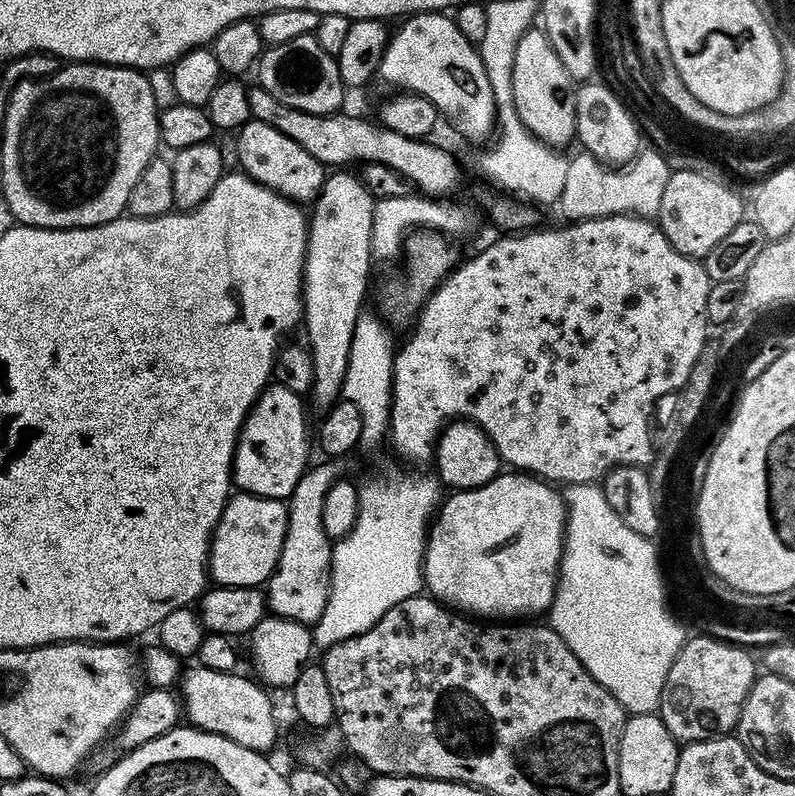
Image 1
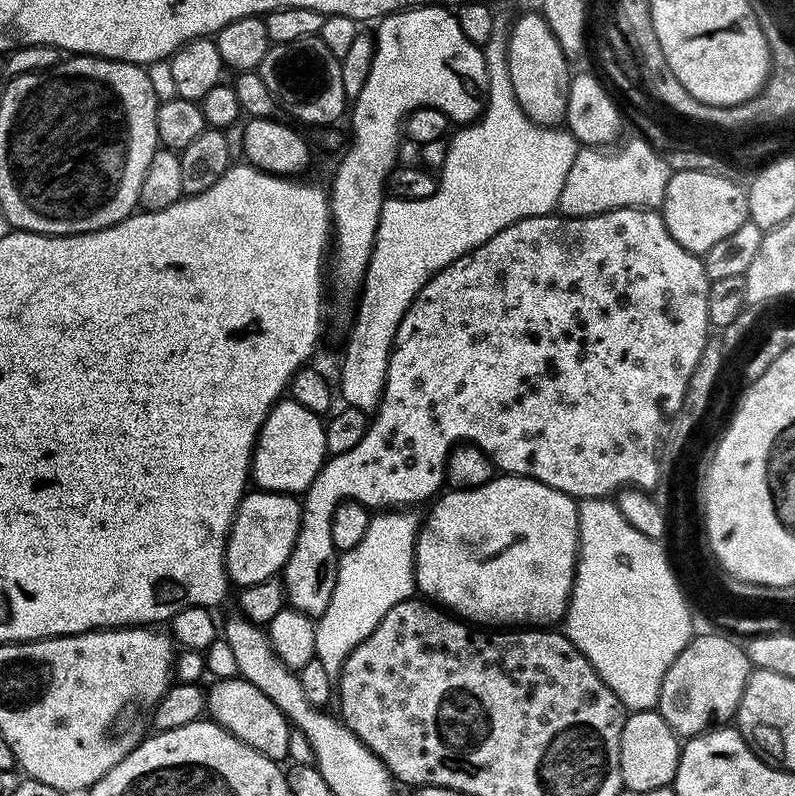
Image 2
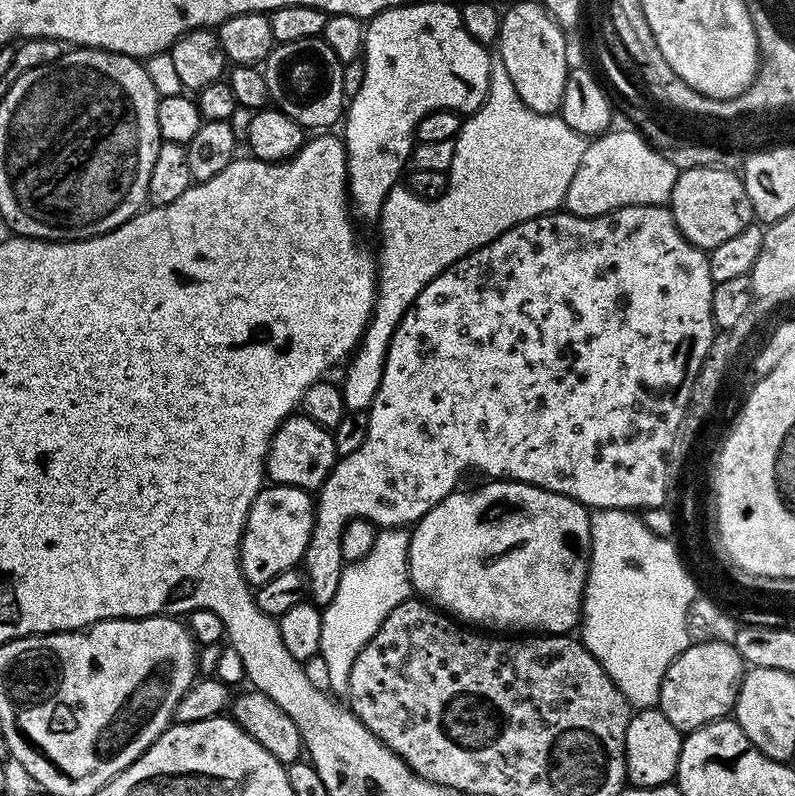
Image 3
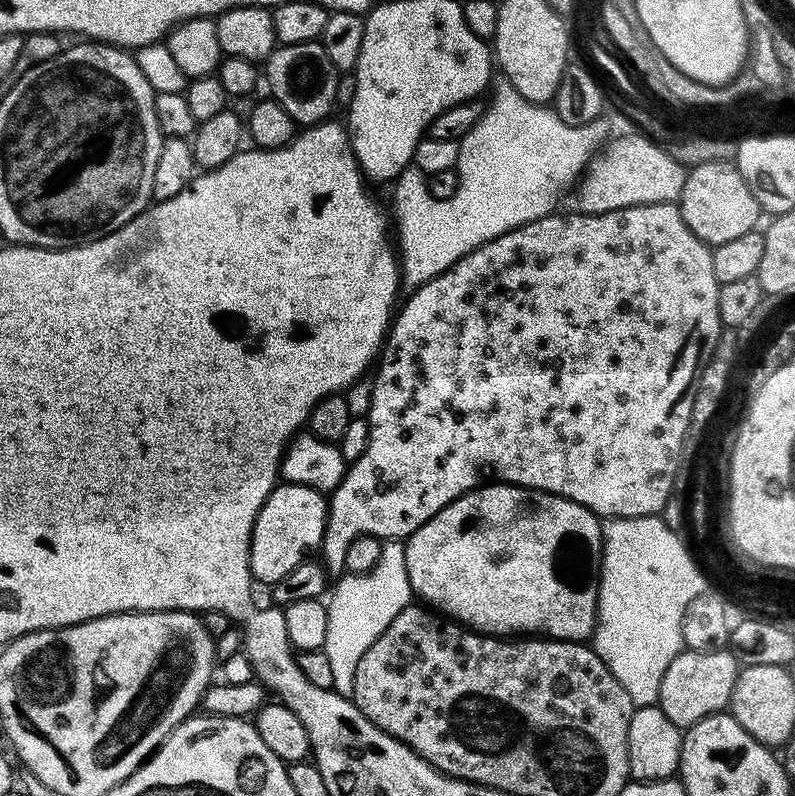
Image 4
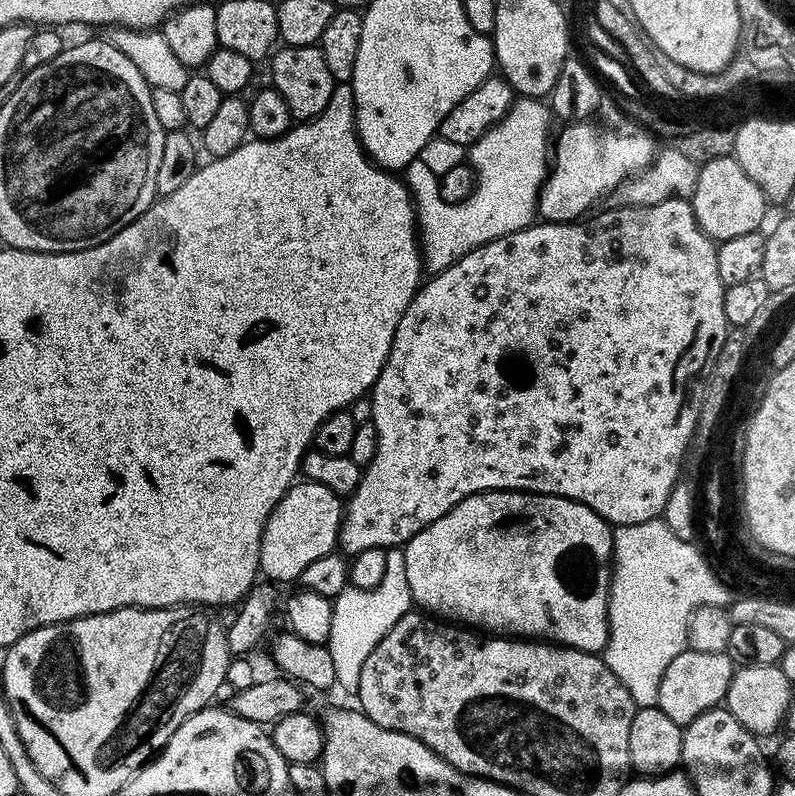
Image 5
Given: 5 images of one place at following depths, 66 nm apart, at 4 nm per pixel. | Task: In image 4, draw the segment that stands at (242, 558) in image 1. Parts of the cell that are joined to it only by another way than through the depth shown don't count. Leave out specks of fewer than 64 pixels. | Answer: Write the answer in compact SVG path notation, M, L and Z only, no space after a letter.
M277 483L266 498L262 510L252 527L252 545L250 546L250 570L253 581L260 580L267 586L275 586L279 580L286 578L294 566L309 559L312 552L324 542L324 531L328 525L328 501L325 493L310 486Z

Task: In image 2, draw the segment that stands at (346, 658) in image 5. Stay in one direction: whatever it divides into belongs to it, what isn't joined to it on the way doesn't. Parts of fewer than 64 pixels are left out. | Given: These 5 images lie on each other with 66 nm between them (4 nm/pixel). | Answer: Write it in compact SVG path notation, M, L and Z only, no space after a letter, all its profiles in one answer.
M376 514L369 519L368 529L358 542L358 546L351 548L349 552L339 557L336 565L336 585L332 591L330 602L326 610L315 621L316 633L314 634L314 646L316 647L316 659L326 666L326 674L333 678L339 677L340 665L345 658L358 646L371 632L382 622L382 618L392 609L394 605L403 600L409 599L414 592L414 572L404 561L404 536L400 528L392 520L387 520L387 515Z

